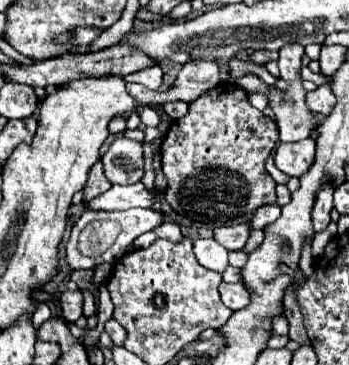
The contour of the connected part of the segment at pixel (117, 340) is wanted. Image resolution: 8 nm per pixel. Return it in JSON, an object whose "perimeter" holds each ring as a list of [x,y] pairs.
{"perimeter":[[[110,318],[108,322],[106,322],[106,332],[110,334],[110,338],[112,338],[112,342],[116,344],[116,346],[124,346],[124,340],[126,340],[126,330],[114,320],[114,318]]]}

